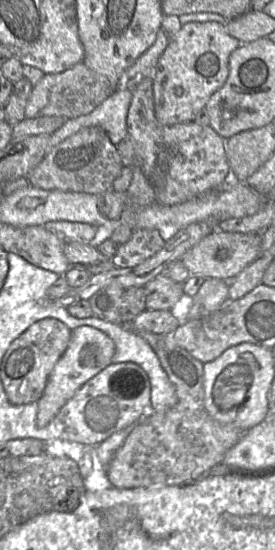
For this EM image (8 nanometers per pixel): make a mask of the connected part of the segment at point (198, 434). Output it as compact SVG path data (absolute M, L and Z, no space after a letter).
M136 331L156 353L175 387L177 402L166 411L152 412L139 421L107 467L113 487L163 487L189 482L213 466L222 464L225 454L242 439L245 430L215 420L204 403L203 363L177 345L173 334Z

